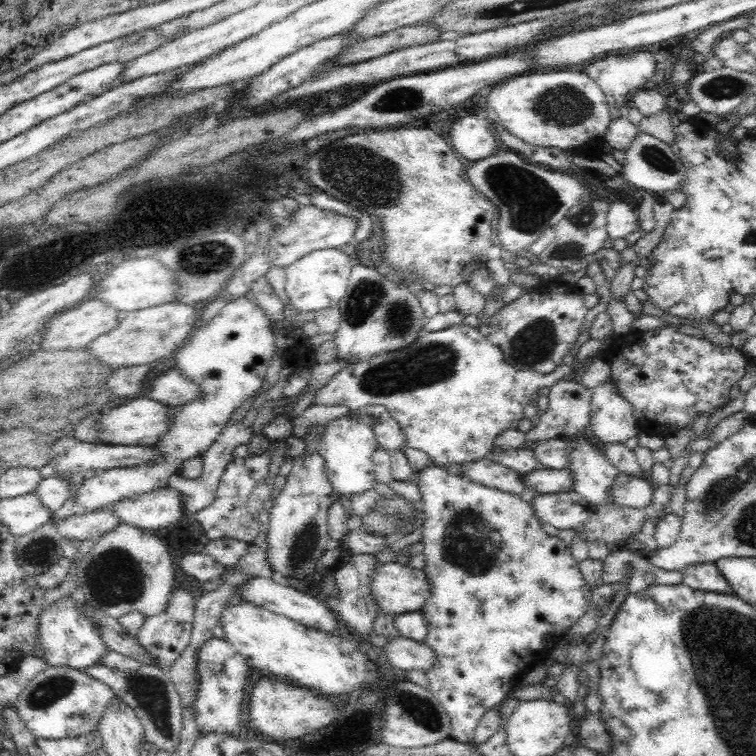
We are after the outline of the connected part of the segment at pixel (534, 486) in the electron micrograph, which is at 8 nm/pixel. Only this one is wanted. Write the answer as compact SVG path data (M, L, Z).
M536 468L530 473L522 474L525 486L538 495L569 492L573 481L566 469Z

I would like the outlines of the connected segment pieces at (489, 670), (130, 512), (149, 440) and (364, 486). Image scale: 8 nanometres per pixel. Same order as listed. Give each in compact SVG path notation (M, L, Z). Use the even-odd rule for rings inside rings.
M428 464L418 473L424 516L419 529L424 554L422 571L430 585L430 596L426 596L419 612L427 624L427 636L422 642L434 651L434 662L424 674L430 694L450 717L449 737L472 742L480 719L507 698L525 668L539 664L559 643L563 632L588 610L593 602L592 589L584 581L570 547L542 530L530 503L518 495L454 475L444 466Z
M171 487L158 488L134 499L120 499L104 506L102 511L116 515L121 524L126 523L147 532L152 530L154 536L160 528L166 528L184 516L182 496Z
M136 398L124 406L110 410L107 408L97 423L98 440L112 445L150 447L170 427L173 417L169 408L168 405L154 402L150 398ZM104 434L108 436L106 440L103 440Z
M352 415L340 416L336 420L329 421L320 434L312 449L322 455L324 474L334 491L350 497L352 494L372 489L376 485L370 456L379 444L374 431L368 425Z

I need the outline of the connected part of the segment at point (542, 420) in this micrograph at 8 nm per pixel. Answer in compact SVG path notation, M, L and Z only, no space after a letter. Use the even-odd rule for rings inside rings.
M565 379L558 380L549 388L548 407L539 418L539 425L533 426L528 433L519 433L517 429L501 432L494 441L493 446L500 450L510 448L528 447L538 440L556 439L560 436L578 434L590 423L590 412L593 390L585 388L577 381L568 382Z

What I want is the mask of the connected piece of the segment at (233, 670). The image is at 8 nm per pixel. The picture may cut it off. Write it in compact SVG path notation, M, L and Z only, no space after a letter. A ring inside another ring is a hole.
M210 638L194 652L194 702L192 702L192 716L194 722L201 732L227 732L238 737L240 732L240 708L242 698L247 696L248 672L250 666L248 660L243 657L235 646L232 646L226 639Z

